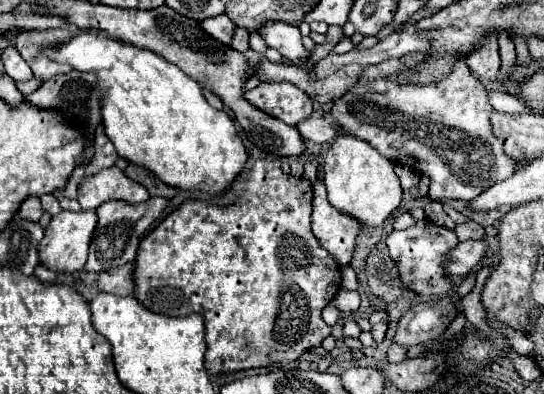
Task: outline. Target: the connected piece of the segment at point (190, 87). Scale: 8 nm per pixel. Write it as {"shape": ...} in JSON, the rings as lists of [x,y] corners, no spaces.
{"shape":[[[85,29],[79,31],[69,43],[45,51],[57,63],[69,63],[77,71],[93,71],[99,77],[99,91],[103,93],[103,123],[105,133],[113,141],[119,157],[153,171],[155,177],[177,189],[199,189],[209,195],[221,195],[239,177],[247,163],[247,151],[233,125],[233,119],[223,109],[213,109],[203,93],[201,85],[187,77],[177,65],[163,61],[153,51],[143,51],[123,41],[109,39],[107,33]]]}

